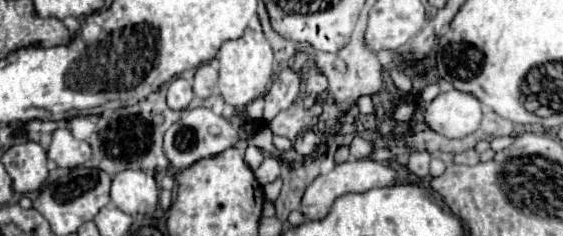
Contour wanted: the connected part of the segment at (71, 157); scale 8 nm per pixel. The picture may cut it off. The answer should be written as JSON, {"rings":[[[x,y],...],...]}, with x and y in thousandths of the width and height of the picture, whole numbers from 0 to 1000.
{"rings":[[[101,547],[94,564],[83,665],[98,682],[105,708],[130,716],[147,699],[162,665],[162,614],[155,597],[133,589],[123,547]]]}

